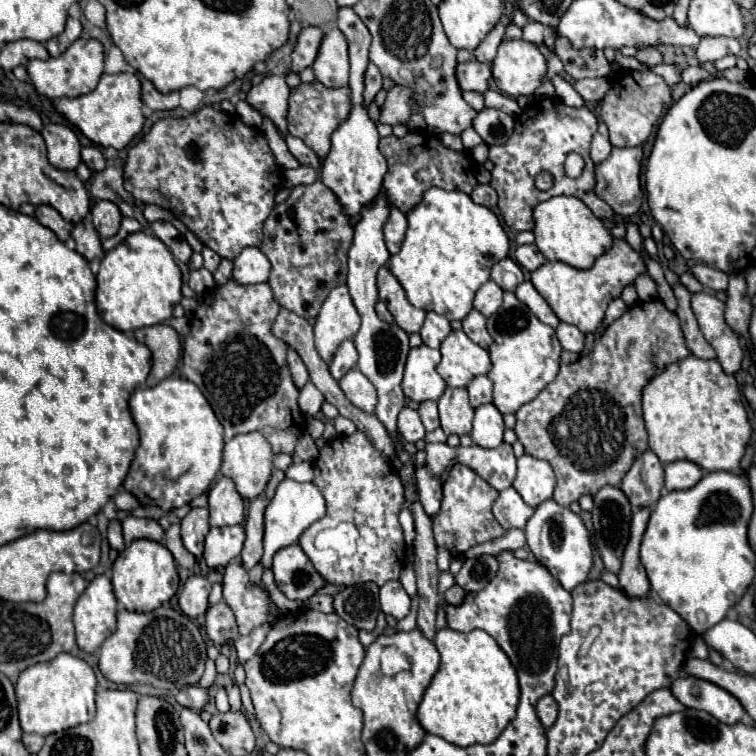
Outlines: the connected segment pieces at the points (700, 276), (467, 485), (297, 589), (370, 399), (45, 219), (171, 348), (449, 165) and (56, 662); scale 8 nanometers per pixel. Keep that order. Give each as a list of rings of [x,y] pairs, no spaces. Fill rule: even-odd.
[[[698,264],[692,268],[692,274],[696,276],[696,280],[712,290],[712,292],[718,292],[718,290],[726,290],[728,288],[728,274],[726,272],[720,272],[716,268],[710,268],[706,264]]]
[[[456,464],[450,470],[442,488],[444,488],[442,508],[440,508],[440,514],[434,518],[434,538],[438,548],[448,550],[452,556],[460,556],[470,546],[492,542],[506,534],[506,530],[500,528],[500,524],[492,514],[492,504],[498,492],[486,480],[482,480],[476,472],[472,472],[462,464]]]
[[[290,544],[280,552],[276,552],[272,572],[274,572],[276,586],[290,600],[304,602],[320,586],[326,584],[298,544]]]
[[[354,366],[350,372],[346,372],[340,380],[338,380],[342,392],[346,394],[346,398],[360,410],[372,414],[376,408],[376,390],[372,386],[372,382]]]
[[[36,206],[36,220],[42,224],[42,226],[46,226],[46,228],[50,228],[62,242],[66,242],[68,238],[70,238],[70,230],[72,230],[72,224],[70,222],[66,222],[52,206]]]
[[[170,324],[138,328],[134,336],[152,352],[152,370],[148,376],[148,386],[154,386],[174,372],[180,358],[180,336]]]
[[[410,132],[404,138],[390,134],[380,138],[380,152],[388,162],[388,172],[384,176],[384,196],[404,214],[410,212],[422,200],[422,194],[432,186],[442,190],[462,190],[464,194],[470,194],[478,184],[474,160],[470,160],[466,152],[446,148],[440,138],[430,132],[426,136],[424,132]]]
[[[66,652],[44,664],[34,664],[32,668],[26,668],[16,682],[16,700],[22,730],[48,736],[90,722],[96,712],[94,688],[94,670],[82,658],[76,658]]]

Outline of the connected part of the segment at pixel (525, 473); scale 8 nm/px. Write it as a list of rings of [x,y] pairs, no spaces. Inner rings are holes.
[[[528,454],[518,458],[518,474],[514,478],[514,488],[528,506],[536,508],[544,500],[552,498],[554,486],[556,478],[548,462]]]

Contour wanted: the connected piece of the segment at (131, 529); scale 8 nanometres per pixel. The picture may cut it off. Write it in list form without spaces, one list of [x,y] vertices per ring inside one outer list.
[[[130,514],[122,520],[122,530],[124,530],[126,544],[130,544],[132,540],[138,540],[138,538],[148,538],[148,540],[156,540],[156,542],[162,542],[162,538],[164,538],[164,530],[156,520],[136,518]]]

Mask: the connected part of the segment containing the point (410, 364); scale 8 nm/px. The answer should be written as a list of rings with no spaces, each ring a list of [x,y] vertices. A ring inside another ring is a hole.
[[[428,346],[412,348],[406,362],[406,372],[402,380],[404,396],[414,402],[438,400],[446,388],[446,382],[436,372],[440,362],[440,352]]]

